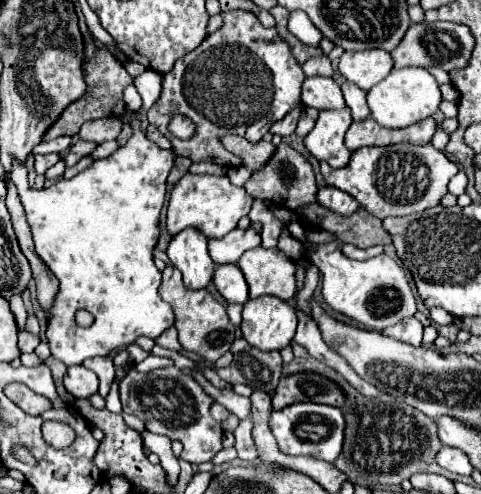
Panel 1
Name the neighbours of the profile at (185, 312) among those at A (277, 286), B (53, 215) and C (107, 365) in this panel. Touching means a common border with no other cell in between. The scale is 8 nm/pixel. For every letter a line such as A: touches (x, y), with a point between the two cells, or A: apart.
A: apart
B: touches (164, 299)
C: apart

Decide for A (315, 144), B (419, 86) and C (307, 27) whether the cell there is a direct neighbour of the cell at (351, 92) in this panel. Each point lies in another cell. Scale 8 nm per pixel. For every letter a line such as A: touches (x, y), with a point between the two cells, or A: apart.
A: touches (350, 112)
B: touches (367, 105)
C: apart

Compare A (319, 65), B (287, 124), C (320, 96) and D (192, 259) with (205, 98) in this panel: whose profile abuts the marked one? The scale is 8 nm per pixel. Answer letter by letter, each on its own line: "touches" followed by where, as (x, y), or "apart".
A: touches (303, 71)
B: touches (283, 116)
C: touches (300, 90)
D: apart

